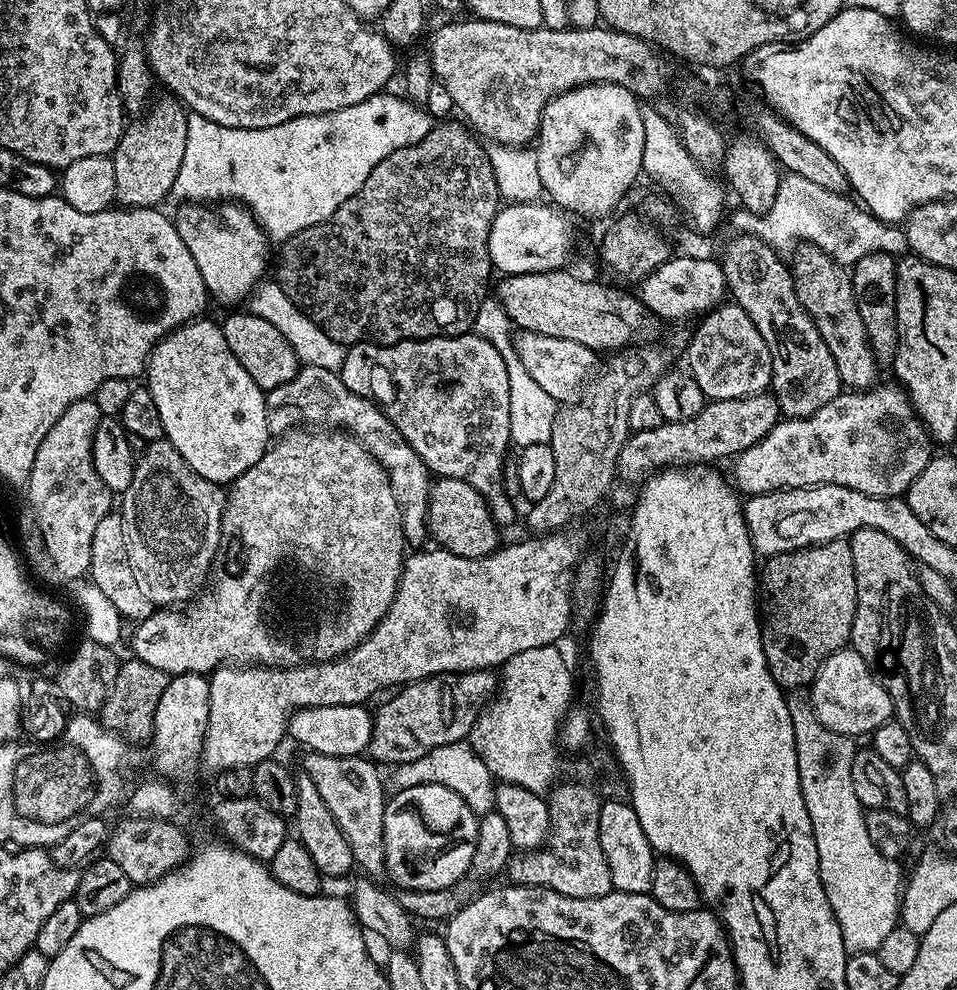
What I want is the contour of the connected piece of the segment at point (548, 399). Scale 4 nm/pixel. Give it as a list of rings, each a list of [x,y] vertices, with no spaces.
[[[496,302],[493,308],[485,307],[481,309],[479,315],[473,324],[475,333],[488,340],[504,360],[508,362],[508,377],[510,378],[510,430],[512,444],[519,449],[532,445],[544,445],[551,443],[554,418],[559,412],[560,406],[557,400],[538,386],[533,378],[526,372],[522,366],[521,359],[518,358],[514,349],[514,340],[512,337],[512,323],[505,314],[505,310]]]

